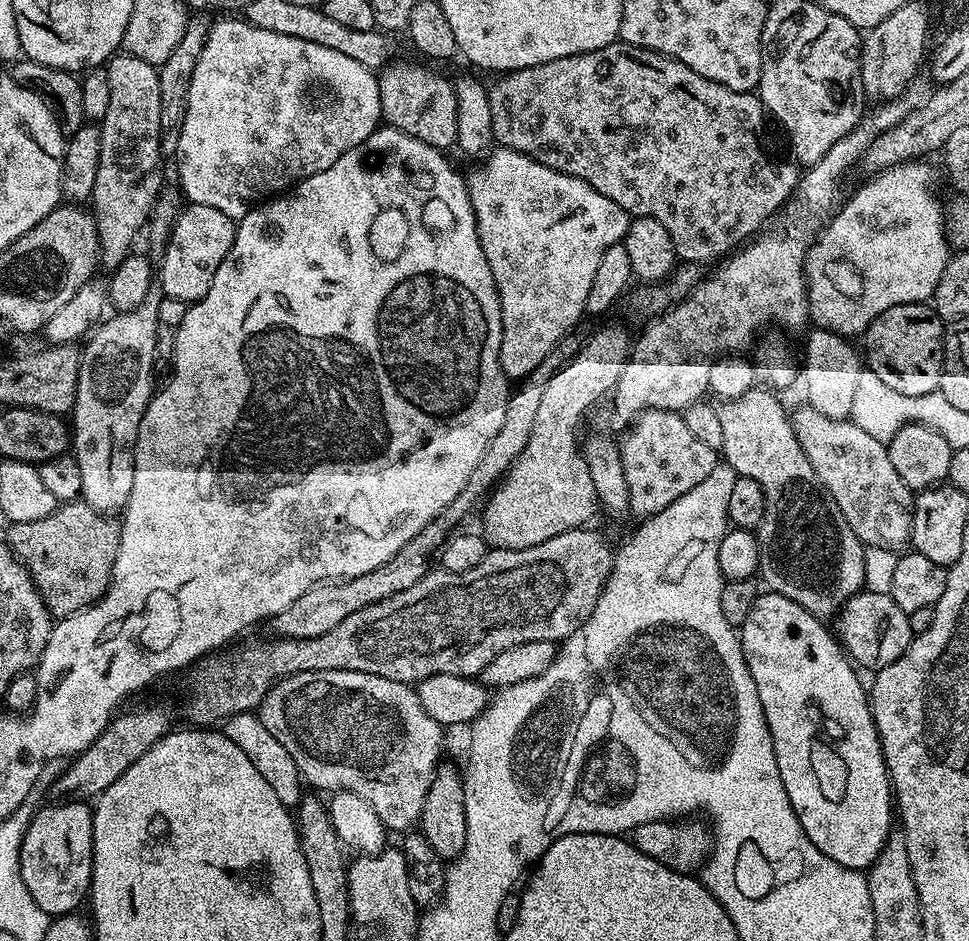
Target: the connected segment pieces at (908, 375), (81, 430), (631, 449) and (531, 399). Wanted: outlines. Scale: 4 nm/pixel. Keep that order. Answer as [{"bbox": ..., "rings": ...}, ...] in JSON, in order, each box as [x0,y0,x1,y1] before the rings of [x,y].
[{"bbox":[862,303,945,396],"rings":[[[927,303],[890,306],[890,310],[878,314],[878,318],[874,318],[868,331],[863,333],[862,356],[866,361],[867,371],[876,374],[890,390],[896,390],[898,394],[921,396],[937,391],[940,386],[940,376],[944,373],[945,327],[945,321],[936,315],[935,307]]]},{"bbox":[70,290,162,514],"rings":[[[154,290],[138,306],[130,312],[122,312],[105,319],[91,333],[87,341],[88,349],[82,352],[80,362],[80,381],[76,387],[76,402],[72,407],[70,418],[76,430],[74,436],[74,455],[78,462],[78,470],[82,470],[83,503],[89,504],[97,514],[104,512],[119,513],[128,505],[130,486],[134,486],[134,462],[136,461],[136,439],[138,426],[142,422],[144,412],[149,408],[154,395],[152,388],[152,367],[158,364],[156,359],[156,319],[158,306],[162,296]]]},{"bbox":[622,410,718,518],"rings":[[[648,410],[633,424],[636,425],[633,426],[632,433],[629,434],[628,441],[624,444],[624,450],[622,449],[624,473],[630,490],[631,511],[633,513],[636,511],[640,518],[647,518],[666,510],[666,506],[670,506],[670,502],[678,502],[678,498],[682,498],[682,494],[690,494],[690,490],[694,490],[694,486],[705,481],[718,463],[718,453],[710,450],[710,446],[698,442],[697,436],[686,427],[681,413]]]},{"bbox":[270,334,581,640],"rings":[[[576,334],[565,336],[552,353],[529,376],[524,377],[522,383],[517,387],[521,388],[517,392],[515,389],[509,395],[506,422],[502,422],[502,430],[498,430],[498,434],[494,436],[494,442],[488,447],[486,454],[482,456],[482,462],[478,462],[478,466],[474,466],[474,474],[470,474],[470,482],[466,482],[462,494],[458,494],[458,498],[454,498],[454,502],[450,502],[448,509],[438,519],[431,520],[413,540],[406,542],[406,546],[402,546],[402,550],[398,550],[398,554],[394,554],[394,558],[390,558],[390,562],[378,566],[378,570],[370,570],[370,574],[362,574],[358,578],[316,584],[310,590],[306,590],[306,594],[302,594],[302,598],[294,598],[294,602],[290,602],[290,606],[286,606],[286,610],[282,610],[277,616],[272,617],[270,627],[276,631],[275,635],[290,640],[318,638],[318,634],[326,634],[329,630],[334,630],[334,626],[338,626],[338,622],[350,618],[350,614],[354,614],[374,602],[382,602],[402,590],[410,590],[410,586],[414,586],[414,582],[421,580],[430,570],[428,555],[432,551],[435,553],[444,544],[450,532],[448,527],[458,523],[471,510],[472,503],[492,483],[495,485],[523,454],[530,434],[534,430],[534,418],[538,415],[542,394],[546,391],[546,382],[550,382],[552,375],[575,356],[581,345],[581,337],[576,337]]]}]

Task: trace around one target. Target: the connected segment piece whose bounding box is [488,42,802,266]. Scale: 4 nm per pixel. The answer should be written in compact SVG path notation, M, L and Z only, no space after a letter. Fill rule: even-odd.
M617 42L610 46L602 46L602 50L590 50L586 54L574 54L533 68L509 72L501 80L504 81L491 86L488 93L489 105L492 107L492 134L497 145L515 152L524 152L530 158L567 176L582 178L587 184L594 186L598 194L610 198L610 202L618 202L618 206L622 206L622 210L626 210L629 217L649 216L654 218L654 222L662 222L662 226L666 226L674 242L677 257L681 261L688 260L684 262L689 265L701 266L700 264L708 264L711 260L719 261L727 257L737 246L755 237L791 200L792 193L796 191L796 185L800 182L801 169L791 159L779 160L778 157L771 156L764 145L766 109L759 95L752 92L735 92L718 82L710 82L710 78L702 78L702 74L694 74L694 70L690 70L685 64L657 52Z

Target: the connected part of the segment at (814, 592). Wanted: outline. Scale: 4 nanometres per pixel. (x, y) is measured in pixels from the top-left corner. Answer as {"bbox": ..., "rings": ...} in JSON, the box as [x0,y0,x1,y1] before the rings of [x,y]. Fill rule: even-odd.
{"bbox":[716,390,865,614],"rings":[[[753,390],[741,400],[726,400],[716,408],[722,422],[722,460],[735,470],[737,477],[758,482],[764,495],[764,513],[760,527],[755,529],[756,541],[760,543],[759,579],[768,583],[771,591],[798,602],[813,614],[835,613],[864,584],[865,545],[854,534],[850,522],[842,518],[842,510],[830,498],[826,486],[814,474],[810,458],[802,450],[792,429],[789,413],[771,396],[773,393]]]}

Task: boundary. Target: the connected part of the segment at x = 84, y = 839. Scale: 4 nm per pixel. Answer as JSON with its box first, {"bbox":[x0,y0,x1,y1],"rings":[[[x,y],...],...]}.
{"bbox":[20,802,92,918],"rings":[[[52,802],[49,808],[35,813],[28,826],[28,833],[20,847],[20,873],[30,898],[46,910],[53,918],[66,916],[77,911],[80,903],[85,903],[92,887],[92,808],[84,802]]]}

